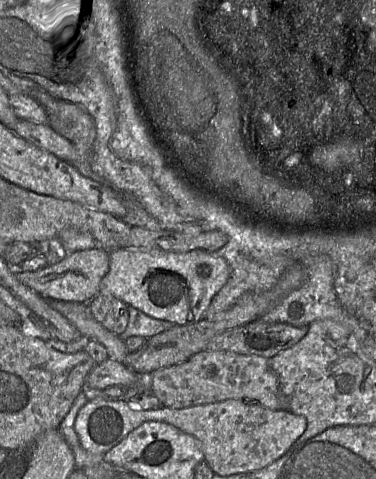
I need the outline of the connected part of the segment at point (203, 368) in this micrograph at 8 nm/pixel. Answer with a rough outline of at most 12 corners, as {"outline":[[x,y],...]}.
{"outline":[[201,351],[153,372],[161,406],[287,410],[269,359]]}

